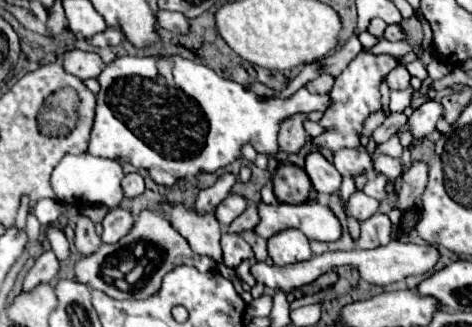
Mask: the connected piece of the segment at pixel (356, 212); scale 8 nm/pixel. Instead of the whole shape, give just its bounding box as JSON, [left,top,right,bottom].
[343,192,379,220]

